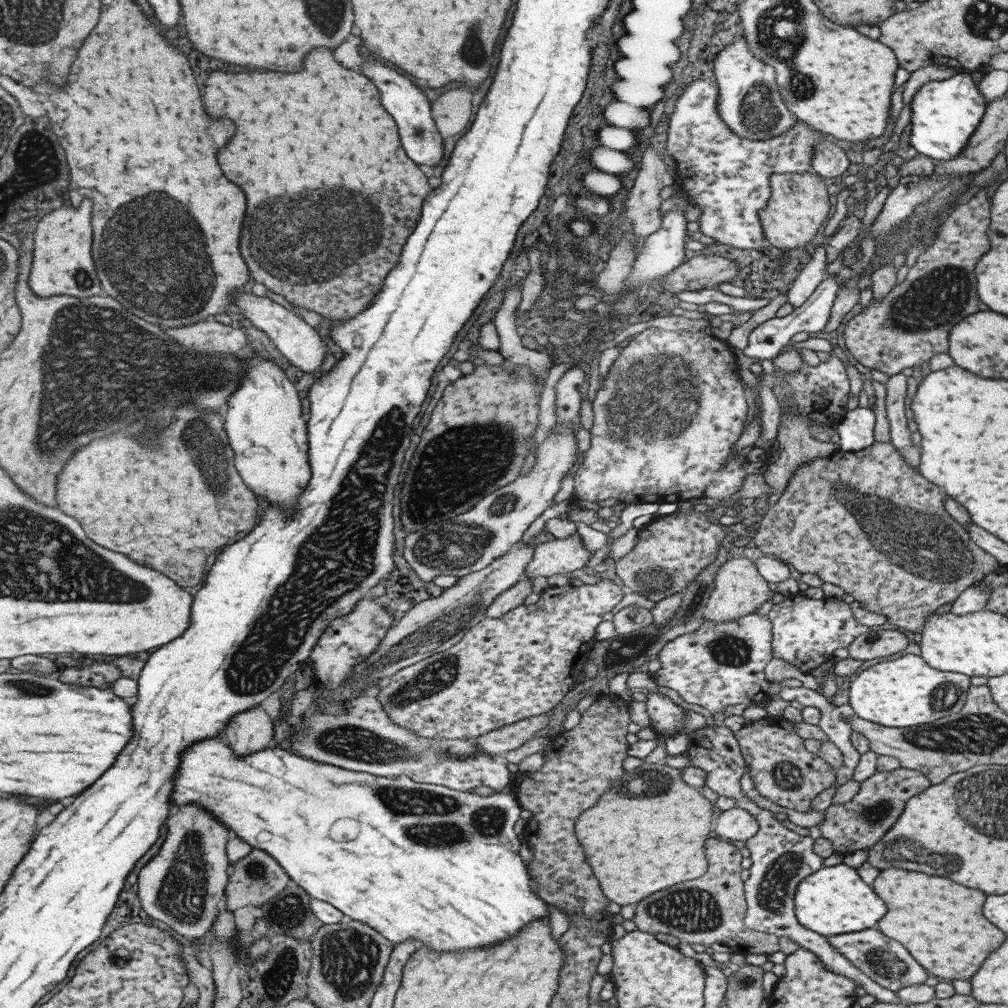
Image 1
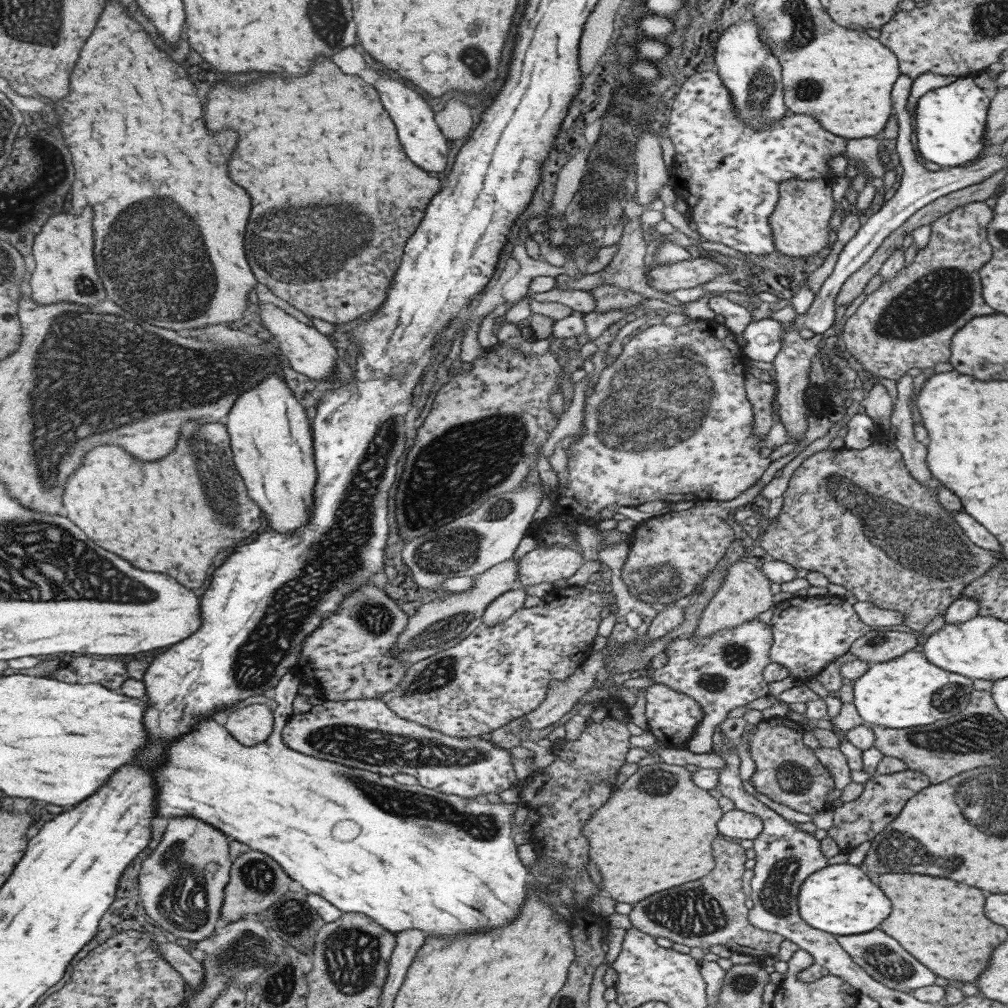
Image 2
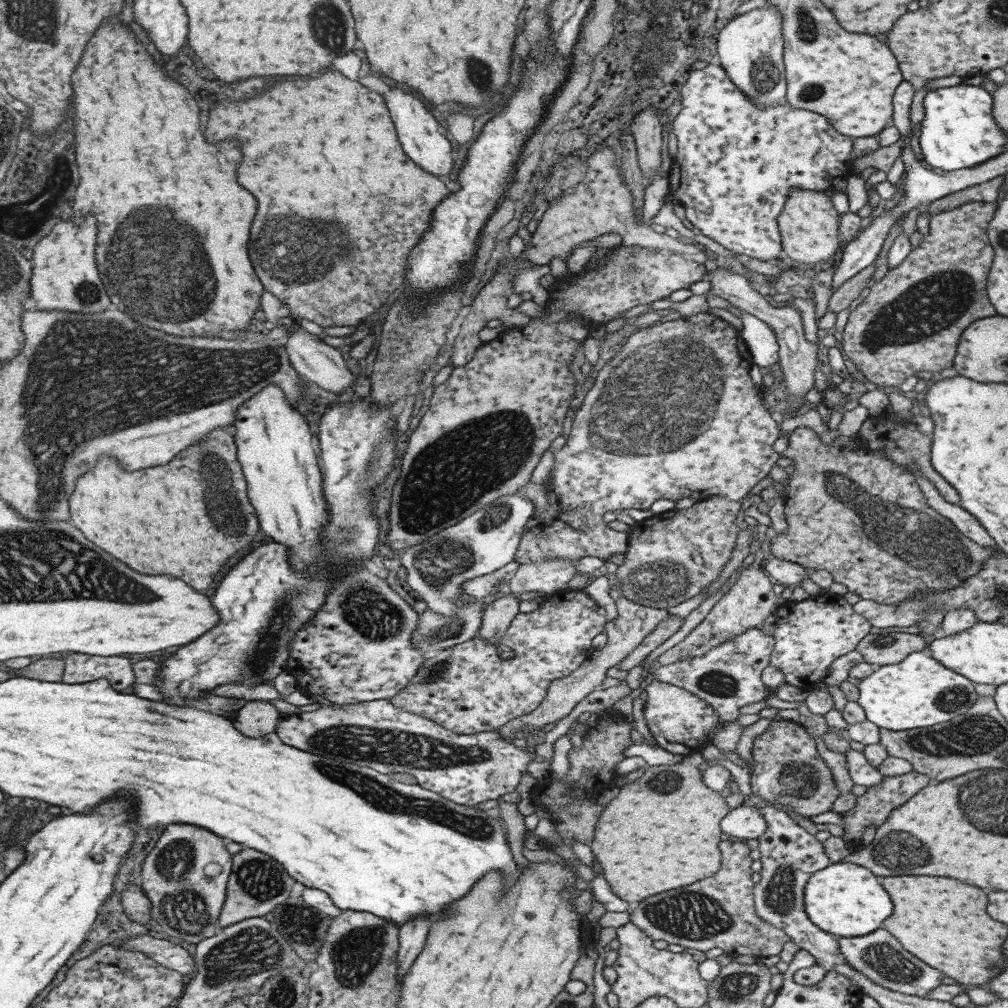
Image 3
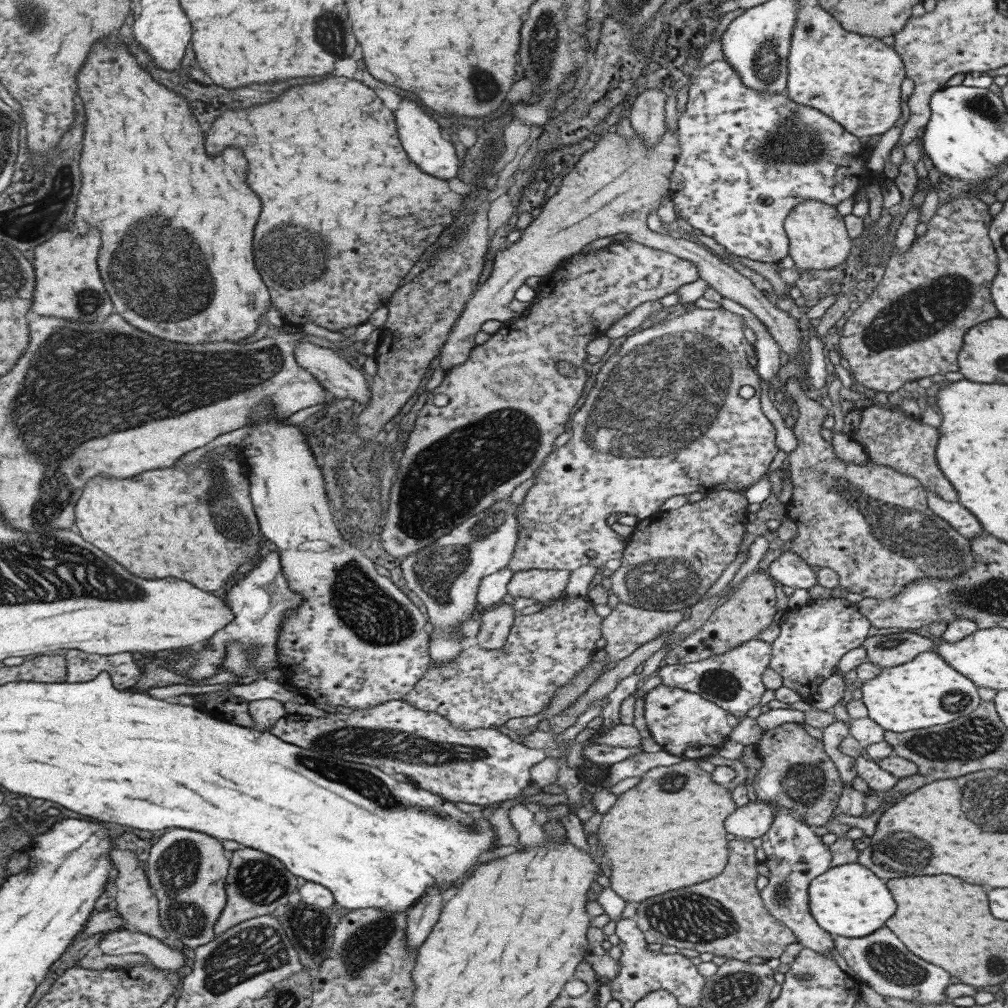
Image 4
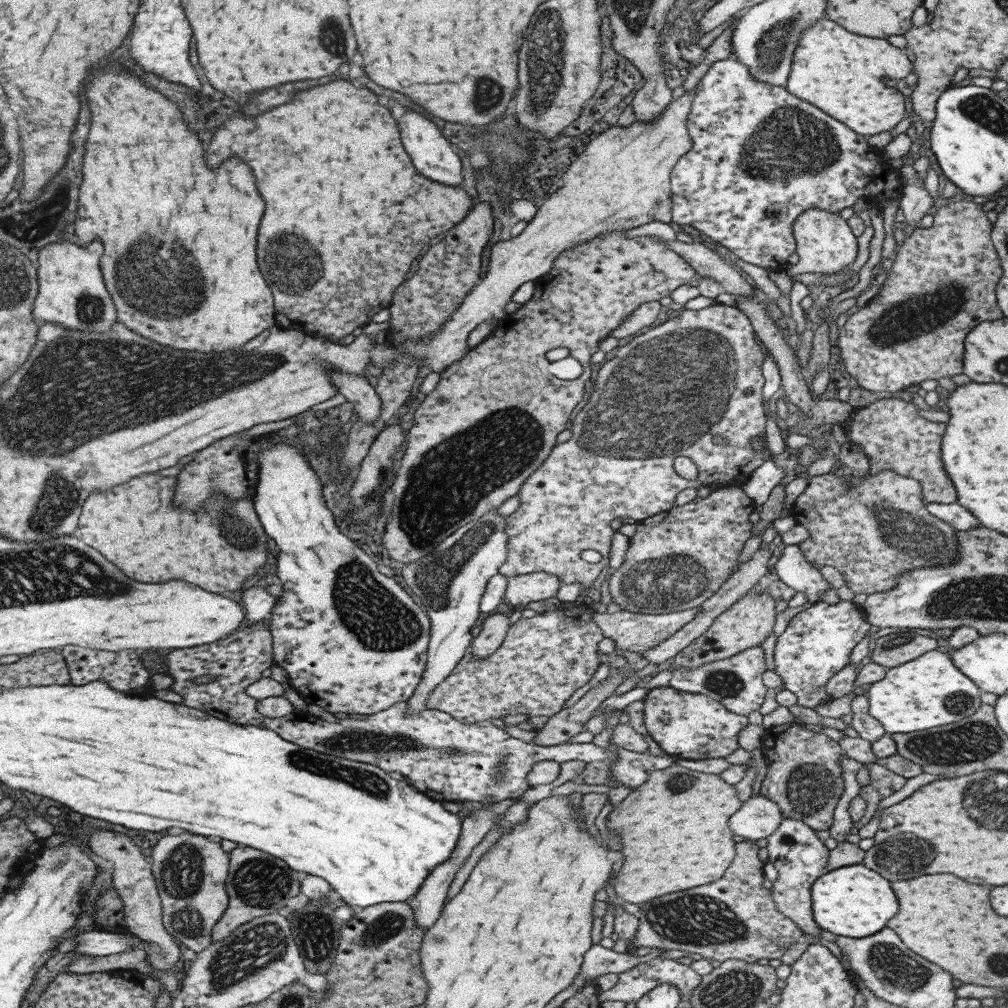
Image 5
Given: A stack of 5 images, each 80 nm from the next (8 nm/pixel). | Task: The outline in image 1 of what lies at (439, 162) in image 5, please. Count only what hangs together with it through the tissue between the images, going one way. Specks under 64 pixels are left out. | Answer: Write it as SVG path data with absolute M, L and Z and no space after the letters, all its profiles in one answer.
M363 58L363 74L369 74L369 78L373 78L375 88L379 90L381 96L381 106L385 108L385 112L391 114L393 122L397 124L397 132L399 132L399 142L401 148L405 150L407 158L411 158L415 164L434 167L441 162L443 155L443 139L437 132L436 126L431 119L430 104L425 98L423 92L411 84L407 78L403 78L401 74L397 74L395 70L383 66L377 60L371 58Z

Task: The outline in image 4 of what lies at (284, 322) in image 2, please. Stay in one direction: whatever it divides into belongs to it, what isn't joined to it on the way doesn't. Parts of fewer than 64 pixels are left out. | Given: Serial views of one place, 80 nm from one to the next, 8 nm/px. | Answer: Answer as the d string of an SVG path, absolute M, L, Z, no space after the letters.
M303 341L295 349L297 362L316 376L317 381L336 398L351 398L365 407L370 389L359 370L351 368L343 357L330 348Z

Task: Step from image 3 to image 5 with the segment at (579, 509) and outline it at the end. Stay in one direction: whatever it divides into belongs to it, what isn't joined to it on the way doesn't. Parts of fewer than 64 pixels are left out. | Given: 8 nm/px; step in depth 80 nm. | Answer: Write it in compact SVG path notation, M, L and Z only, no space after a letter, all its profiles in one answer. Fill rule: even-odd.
M714 303L699 310L685 309L679 315L673 317L673 330L669 330L667 334L653 336L653 338L647 338L647 340L645 340L645 336L639 335L637 347L635 347L635 340L629 341L621 348L617 347L613 358L607 360L599 368L597 378L593 382L593 392L589 394L588 401L585 402L584 406L581 406L581 410L577 410L577 414L573 414L573 421L568 421L567 428L571 432L568 441L556 444L547 458L520 486L517 492L519 505L511 515L506 516L506 527L504 530L506 534L505 561L497 570L497 574L501 574L505 578L513 578L533 572L552 574L559 580L560 585L579 584L581 587L580 592L585 594L596 576L607 568L612 535L615 533L609 526L611 520L615 520L615 518L620 520L633 518L635 521L640 521L644 518L649 518L649 516L654 516L654 514L669 510L673 506L674 496L686 488L707 486L714 489L725 487L726 485L738 486L749 474L757 470L765 459L770 460L771 453L768 450L765 453L754 451L750 443L754 438L765 440L766 420L765 411L762 407L761 390L764 378L760 369L764 354L757 343L755 343L754 335L754 330L748 318L737 307ZM745 390L751 390L751 393L745 395L743 393ZM713 436L721 436L725 443L716 445L713 443ZM676 456L687 456L693 462L697 469L697 477L694 481L683 479L673 471L672 460ZM583 550L598 551L601 555L601 560L596 564L585 562L585 560L580 558Z

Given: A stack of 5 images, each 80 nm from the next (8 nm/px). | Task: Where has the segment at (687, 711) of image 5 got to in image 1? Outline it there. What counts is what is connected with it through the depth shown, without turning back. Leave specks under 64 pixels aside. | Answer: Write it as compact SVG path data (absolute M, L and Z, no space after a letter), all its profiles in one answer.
M647 693L645 696L645 712L648 715L649 724L652 730L655 730L655 734L659 736L672 737L677 733L681 732L677 727L681 725L681 717L684 712L688 710L683 710L679 706L676 706L671 699L664 696L664 694L659 693Z

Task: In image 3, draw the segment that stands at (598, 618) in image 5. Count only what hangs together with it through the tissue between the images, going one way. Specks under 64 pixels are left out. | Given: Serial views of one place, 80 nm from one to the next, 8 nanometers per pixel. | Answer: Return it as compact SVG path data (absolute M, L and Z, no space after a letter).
M619 596L615 600L617 616L614 620L604 624L602 633L607 636L607 642L601 649L593 650L591 654L567 676L552 680L549 686L546 686L546 696L543 702L528 714L521 715L513 720L502 724L498 728L498 733L507 741L513 740L518 735L525 734L528 730L538 730L545 724L557 723L564 716L567 716L574 706L589 692L593 692L595 688L601 684L603 678L607 675L607 670L616 667L626 655L633 650L643 638L647 637L649 632L653 632L653 628L667 620L671 614L666 609L656 609L651 607L639 606L623 596Z

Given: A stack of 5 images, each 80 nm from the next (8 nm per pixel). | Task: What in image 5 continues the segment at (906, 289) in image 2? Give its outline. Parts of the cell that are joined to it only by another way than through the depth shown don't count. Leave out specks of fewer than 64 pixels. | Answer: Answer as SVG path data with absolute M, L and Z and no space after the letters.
M960 200L957 202L946 202L940 208L937 208L937 212L932 215L933 222L928 228L920 229L918 226L904 241L900 243L896 248L895 259L893 260L886 277L880 284L880 290L877 291L871 300L868 301L863 307L853 313L845 321L843 326L839 329L838 333L838 350L844 364L844 370L847 371L850 376L856 380L856 384L872 392L892 392L897 390L910 390L911 386L918 386L923 380L936 380L943 377L955 376L955 374L962 373L962 354L964 351L963 339L967 332L969 332L974 326L977 326L980 322L995 320L995 318L1001 318L1001 312L995 304L995 282L999 280L1001 276L1001 268L999 268L999 260L997 260L997 254L991 246L990 232L992 224L989 223L985 213L981 210L979 204L975 204L971 201Z

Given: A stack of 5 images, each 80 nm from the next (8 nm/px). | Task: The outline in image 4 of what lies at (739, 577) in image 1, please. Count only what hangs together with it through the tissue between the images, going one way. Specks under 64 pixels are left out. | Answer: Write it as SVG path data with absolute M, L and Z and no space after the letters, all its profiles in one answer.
M763 573L747 574L737 586L737 590L727 598L727 602L717 607L699 630L695 630L691 636L687 636L683 642L665 653L662 658L665 665L697 662L711 655L723 654L741 642L757 638L772 622L776 612L775 587L773 579Z

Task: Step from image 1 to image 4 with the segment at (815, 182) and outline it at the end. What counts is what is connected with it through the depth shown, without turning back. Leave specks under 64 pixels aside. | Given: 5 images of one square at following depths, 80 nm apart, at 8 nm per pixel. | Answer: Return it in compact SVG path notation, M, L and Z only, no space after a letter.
M801 201L782 222L788 240L787 256L794 262L797 270L823 270L833 268L847 260L856 241L848 237L842 217L833 206L821 201Z

